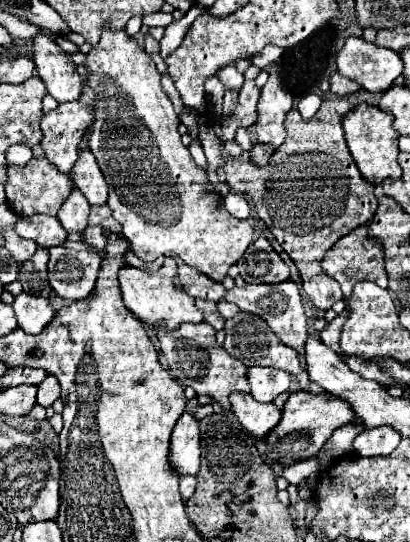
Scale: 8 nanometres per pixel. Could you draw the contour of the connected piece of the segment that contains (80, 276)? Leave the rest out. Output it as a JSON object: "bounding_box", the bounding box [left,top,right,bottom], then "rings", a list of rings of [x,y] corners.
{"bounding_box":[49,248,101,300],"rings":[[[49,248],[49,284],[57,296],[67,300],[83,300],[95,288],[101,268],[101,256],[89,248]]]}

